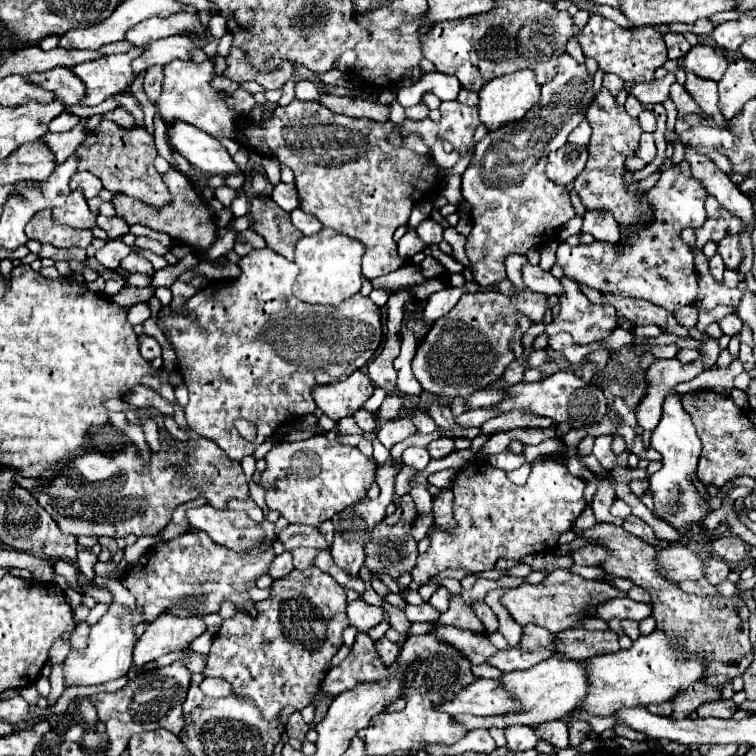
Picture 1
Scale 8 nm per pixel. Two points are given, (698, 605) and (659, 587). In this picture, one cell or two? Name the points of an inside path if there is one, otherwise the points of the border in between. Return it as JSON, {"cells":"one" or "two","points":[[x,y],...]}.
{"cells":"one","points":[[678,597]]}

